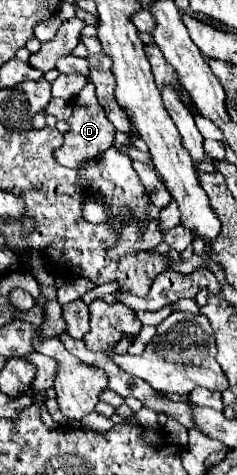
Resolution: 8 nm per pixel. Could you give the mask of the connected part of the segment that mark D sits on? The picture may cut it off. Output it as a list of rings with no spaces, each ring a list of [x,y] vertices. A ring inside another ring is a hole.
[[[87,83],[81,93],[77,97],[71,99],[71,107],[73,107],[73,113],[71,117],[67,119],[69,123],[69,131],[65,133],[65,143],[55,151],[55,159],[69,167],[69,169],[79,169],[81,165],[85,165],[87,161],[91,159],[99,159],[101,153],[105,153],[113,141],[115,141],[115,127],[113,123],[105,117],[103,113],[103,107],[99,105],[97,97],[95,97],[95,87],[91,83]]]

